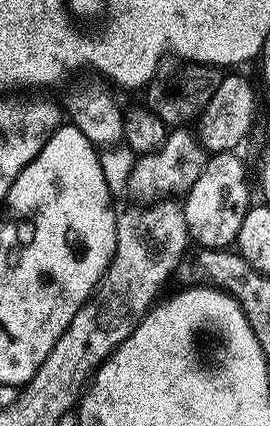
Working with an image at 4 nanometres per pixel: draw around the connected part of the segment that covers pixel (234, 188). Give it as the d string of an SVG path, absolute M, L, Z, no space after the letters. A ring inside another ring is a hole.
M235 151L210 154L201 175L197 175L197 183L193 183L193 187L185 194L182 207L187 224L187 236L196 246L205 249L225 249L235 245L235 236L241 231L241 223L245 219L249 202L252 200L250 199L251 189L247 186L247 169L243 166L239 155Z

